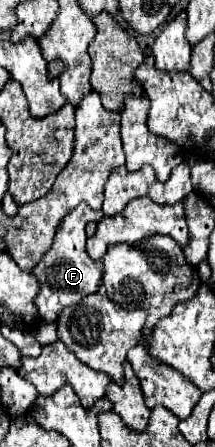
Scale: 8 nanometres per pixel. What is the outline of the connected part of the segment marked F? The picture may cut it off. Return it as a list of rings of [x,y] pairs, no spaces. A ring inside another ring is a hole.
[[[78,204],[78,208],[70,210],[60,226],[56,228],[56,236],[54,236],[54,244],[50,246],[50,250],[46,252],[46,256],[42,256],[42,260],[38,262],[38,266],[32,270],[42,288],[36,296],[36,306],[38,306],[38,314],[44,322],[54,322],[58,318],[58,314],[72,304],[78,304],[84,296],[98,292],[98,288],[102,286],[102,264],[90,260],[90,256],[86,254],[86,224],[88,222],[98,222],[104,214],[98,210],[92,210],[88,204]]]

